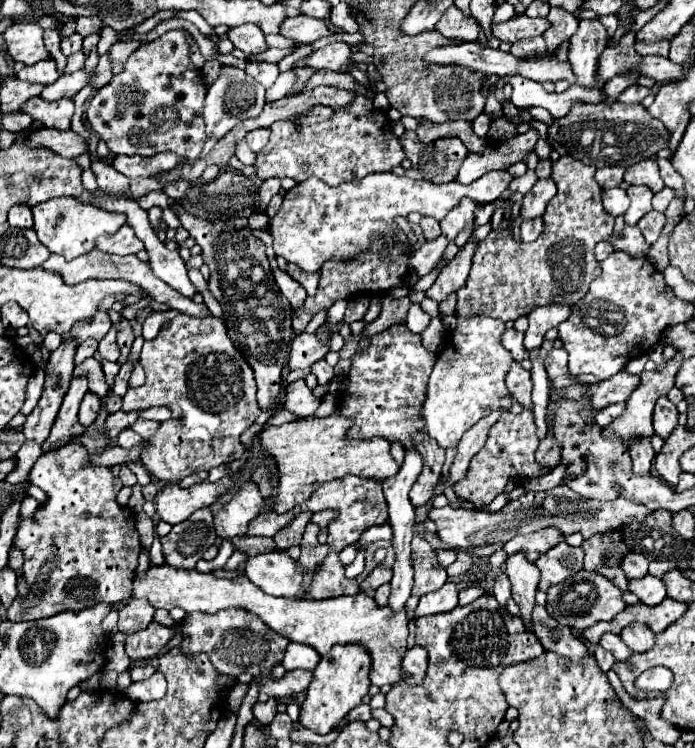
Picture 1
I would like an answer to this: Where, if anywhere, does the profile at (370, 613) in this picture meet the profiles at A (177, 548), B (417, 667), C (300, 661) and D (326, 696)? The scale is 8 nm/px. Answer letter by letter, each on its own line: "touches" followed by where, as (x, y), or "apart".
A: touches (179, 568)
B: touches (401, 667)
C: touches (308, 646)
D: touches (355, 644)

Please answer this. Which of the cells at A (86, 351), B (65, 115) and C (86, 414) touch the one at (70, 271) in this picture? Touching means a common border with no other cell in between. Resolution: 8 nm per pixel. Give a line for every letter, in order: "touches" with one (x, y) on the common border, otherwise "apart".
A: apart
B: apart
C: apart

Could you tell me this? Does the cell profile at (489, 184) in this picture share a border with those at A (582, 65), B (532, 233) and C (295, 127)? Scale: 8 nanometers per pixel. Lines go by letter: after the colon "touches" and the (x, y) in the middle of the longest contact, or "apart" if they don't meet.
A: apart
B: apart
C: touches (343, 182)

